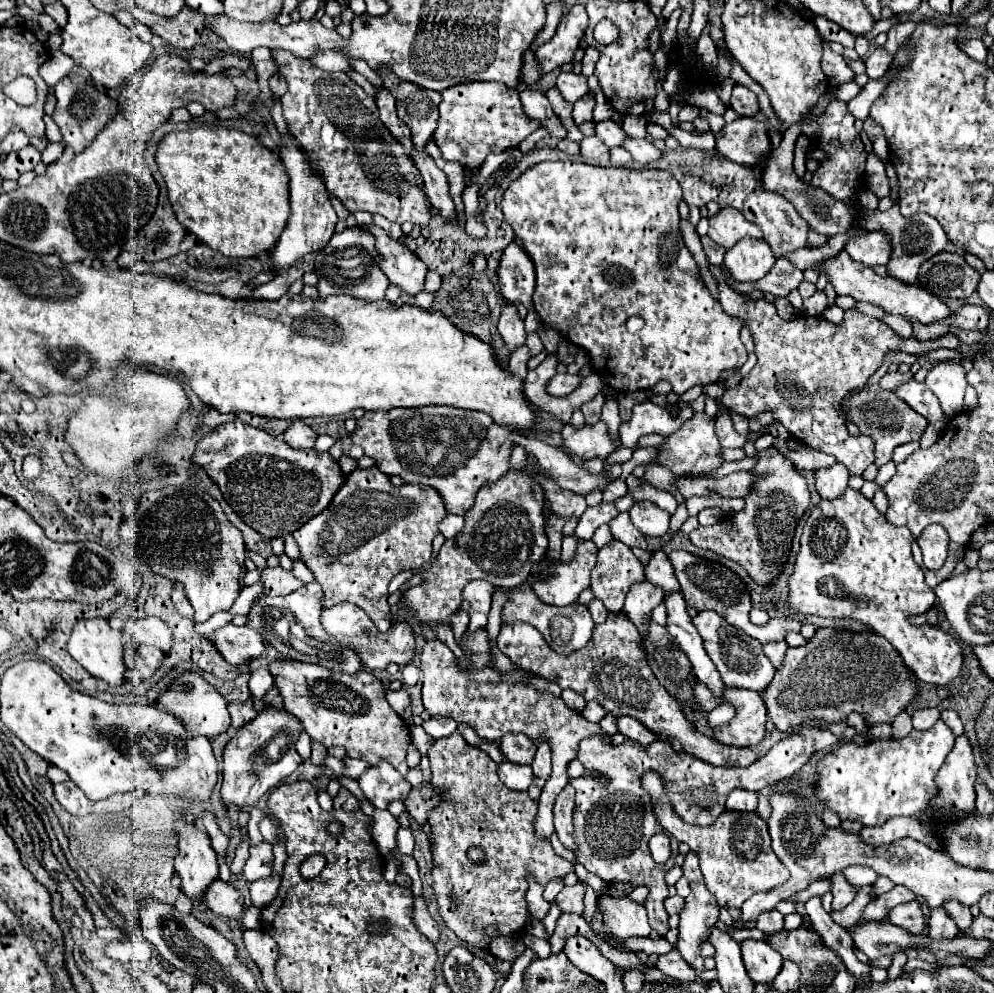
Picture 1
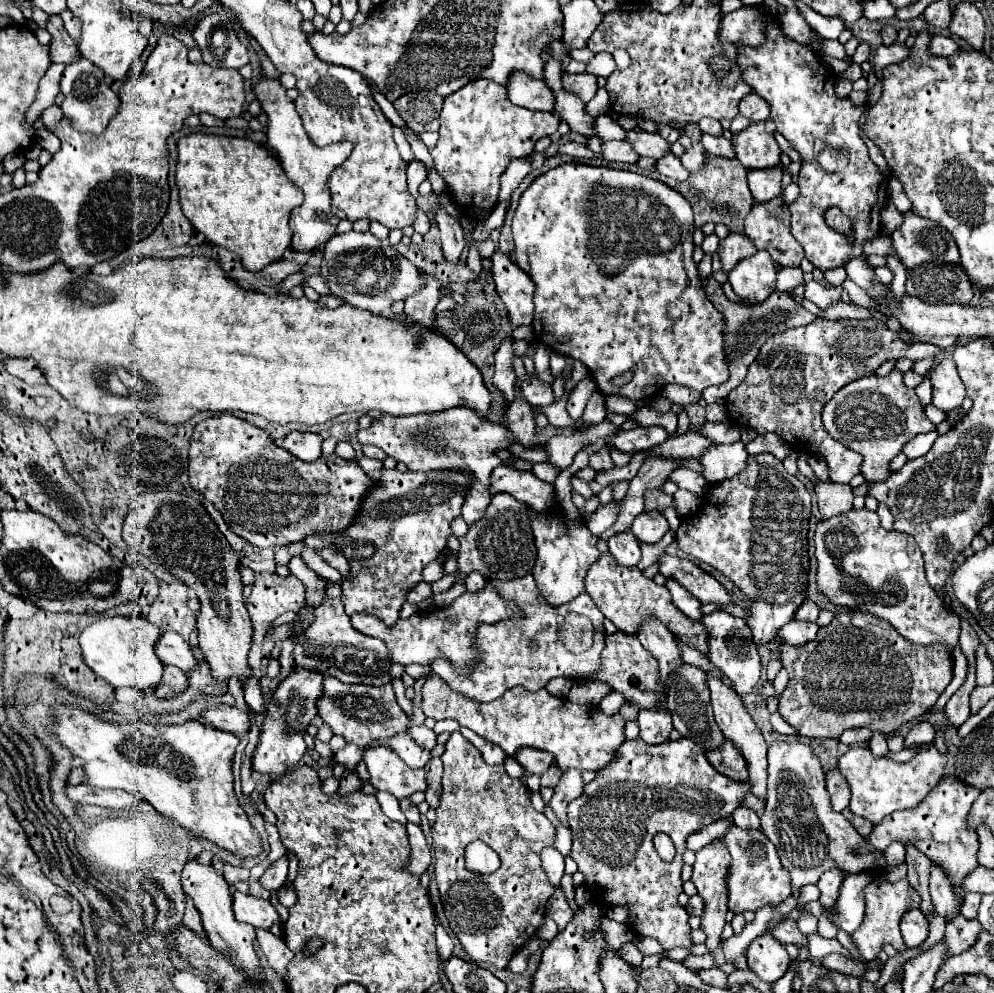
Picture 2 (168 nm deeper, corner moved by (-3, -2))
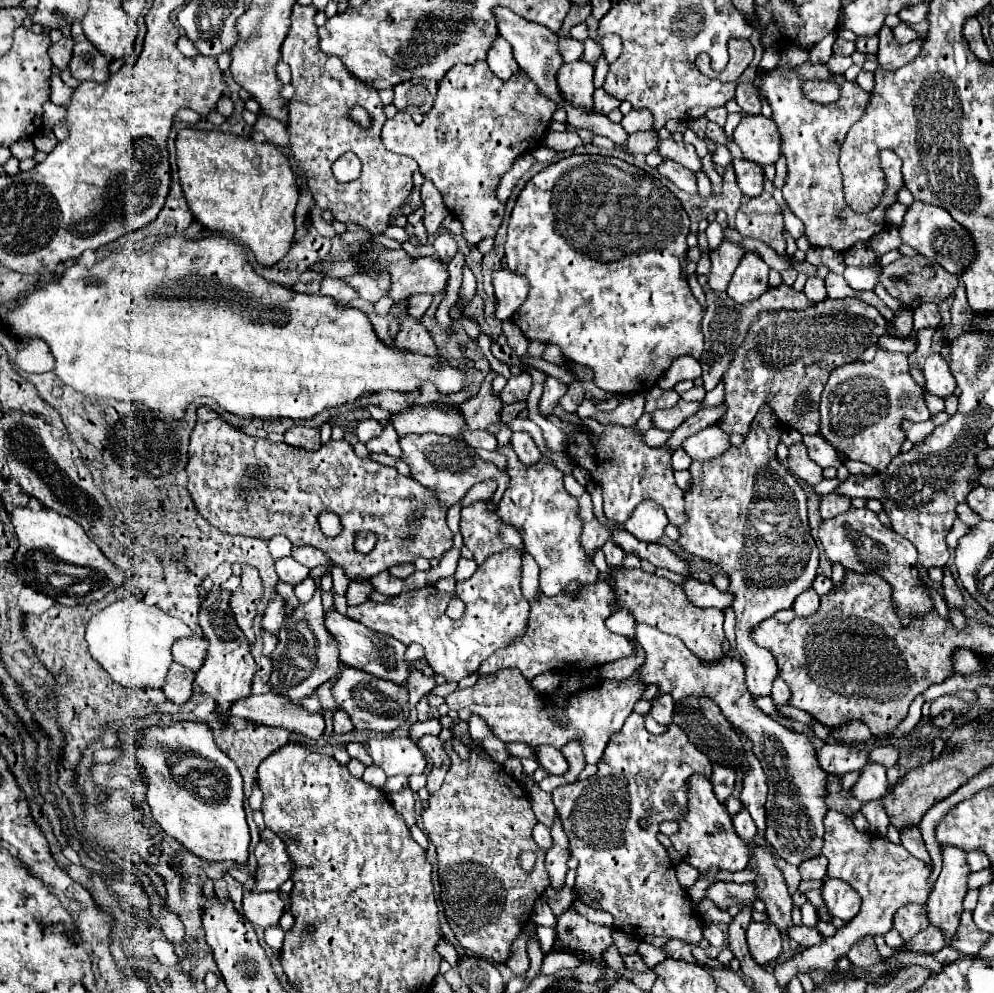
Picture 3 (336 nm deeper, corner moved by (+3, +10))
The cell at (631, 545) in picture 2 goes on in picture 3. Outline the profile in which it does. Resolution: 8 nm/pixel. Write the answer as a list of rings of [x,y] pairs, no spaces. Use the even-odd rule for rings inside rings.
[[[607,542],[607,544],[603,546],[603,552],[605,552],[605,558],[607,558],[609,570],[615,570],[615,568],[619,568],[619,566],[623,564],[625,552],[623,552],[619,546],[615,546],[613,542]]]

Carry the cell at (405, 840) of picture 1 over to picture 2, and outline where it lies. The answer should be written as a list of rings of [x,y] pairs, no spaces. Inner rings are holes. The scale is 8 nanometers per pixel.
[[[403,798],[399,804],[401,804],[401,812],[405,814],[405,818],[407,818],[409,822],[413,822],[413,824],[417,824],[417,826],[419,826],[419,824],[421,824],[421,820],[419,820],[419,810],[417,810],[417,806],[415,806],[415,804],[411,804],[411,802],[409,802],[409,798]]]

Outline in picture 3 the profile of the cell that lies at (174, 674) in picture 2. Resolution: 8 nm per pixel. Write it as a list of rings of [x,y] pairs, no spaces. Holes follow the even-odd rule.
[[[171,664],[163,692],[173,704],[185,704],[193,694],[193,680],[195,674],[189,668],[183,668],[181,664]]]

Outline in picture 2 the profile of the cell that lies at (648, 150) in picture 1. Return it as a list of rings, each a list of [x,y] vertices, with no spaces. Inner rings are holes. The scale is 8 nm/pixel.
[[[673,154],[665,156],[665,160],[657,160],[657,162],[655,162],[655,170],[657,170],[659,174],[671,176],[671,178],[675,178],[675,180],[687,180],[687,176],[689,176],[689,172],[681,166],[681,160],[679,160],[677,156],[673,156]]]

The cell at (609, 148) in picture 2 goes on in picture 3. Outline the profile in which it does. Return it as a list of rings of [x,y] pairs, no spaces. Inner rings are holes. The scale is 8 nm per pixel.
[[[647,130],[647,132],[635,132],[629,136],[629,144],[627,144],[627,152],[631,154],[649,154],[649,152],[657,152],[659,148],[659,136],[657,132],[653,130]]]

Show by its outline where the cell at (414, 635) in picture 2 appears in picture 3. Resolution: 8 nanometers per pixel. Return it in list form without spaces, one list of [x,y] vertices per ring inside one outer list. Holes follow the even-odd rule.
[[[505,550],[487,558],[477,572],[463,582],[457,582],[457,596],[465,604],[465,612],[459,620],[451,620],[445,610],[451,600],[447,592],[435,586],[423,586],[411,592],[403,592],[383,604],[363,602],[347,610],[347,616],[365,624],[373,632],[381,632],[397,638],[403,644],[417,642],[425,648],[425,660],[429,666],[443,674],[447,680],[459,682],[479,668],[479,664],[489,658],[495,650],[507,648],[519,636],[527,632],[529,602],[519,586],[519,566],[521,552]]]

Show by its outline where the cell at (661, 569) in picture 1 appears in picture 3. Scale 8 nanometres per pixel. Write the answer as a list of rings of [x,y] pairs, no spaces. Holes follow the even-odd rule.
[[[689,578],[683,586],[681,586],[687,594],[687,598],[691,600],[691,604],[699,606],[699,608],[719,608],[719,610],[725,610],[733,596],[731,592],[721,592],[717,586],[709,584],[709,582],[699,582],[695,578]]]

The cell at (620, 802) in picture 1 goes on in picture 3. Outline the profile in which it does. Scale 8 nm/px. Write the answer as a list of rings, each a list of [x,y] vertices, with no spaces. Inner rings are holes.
[[[633,712],[621,732],[617,732],[609,740],[605,754],[597,766],[599,772],[593,778],[553,790],[553,804],[569,838],[571,856],[579,860],[575,880],[577,898],[591,908],[609,912],[613,916],[613,926],[637,940],[643,940],[645,936],[669,936],[699,946],[699,942],[703,940],[703,922],[699,916],[695,916],[693,902],[687,890],[679,886],[675,870],[669,870],[673,864],[665,846],[657,840],[657,832],[663,820],[677,820],[685,814],[687,778],[693,772],[709,776],[711,762],[687,740],[687,734],[677,724],[671,722],[663,734],[655,736],[645,730],[643,716]]]

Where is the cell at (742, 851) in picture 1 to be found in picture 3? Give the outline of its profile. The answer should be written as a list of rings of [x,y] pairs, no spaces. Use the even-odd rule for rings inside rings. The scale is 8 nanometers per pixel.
[[[751,846],[751,862],[749,866],[757,870],[755,886],[759,890],[759,898],[767,904],[767,916],[769,920],[779,928],[783,936],[787,936],[787,928],[795,926],[791,922],[791,894],[787,892],[785,878],[777,870],[771,848],[769,846]]]

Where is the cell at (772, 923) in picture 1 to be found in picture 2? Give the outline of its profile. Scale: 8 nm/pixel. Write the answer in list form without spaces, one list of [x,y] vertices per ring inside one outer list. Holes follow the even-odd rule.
[[[791,918],[781,920],[775,928],[771,928],[771,934],[773,934],[773,938],[777,938],[781,944],[797,944],[799,948],[807,944],[807,938],[799,932],[797,922],[791,920]]]

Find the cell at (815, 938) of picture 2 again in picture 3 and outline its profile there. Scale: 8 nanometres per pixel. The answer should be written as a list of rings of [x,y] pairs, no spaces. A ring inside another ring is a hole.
[[[949,946],[943,947],[939,952],[935,953],[933,957],[943,963],[943,964],[949,964],[952,963],[956,960],[963,960],[963,959],[973,959],[975,958],[974,956],[968,956],[960,953],[957,950],[954,950],[953,948]]]

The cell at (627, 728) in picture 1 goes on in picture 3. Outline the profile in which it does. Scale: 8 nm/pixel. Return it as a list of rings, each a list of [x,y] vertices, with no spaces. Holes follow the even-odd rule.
[[[659,694],[655,700],[653,700],[653,708],[651,708],[651,716],[659,722],[659,724],[669,724],[671,722],[671,716],[673,716],[673,706],[675,706],[675,700],[667,694]]]

